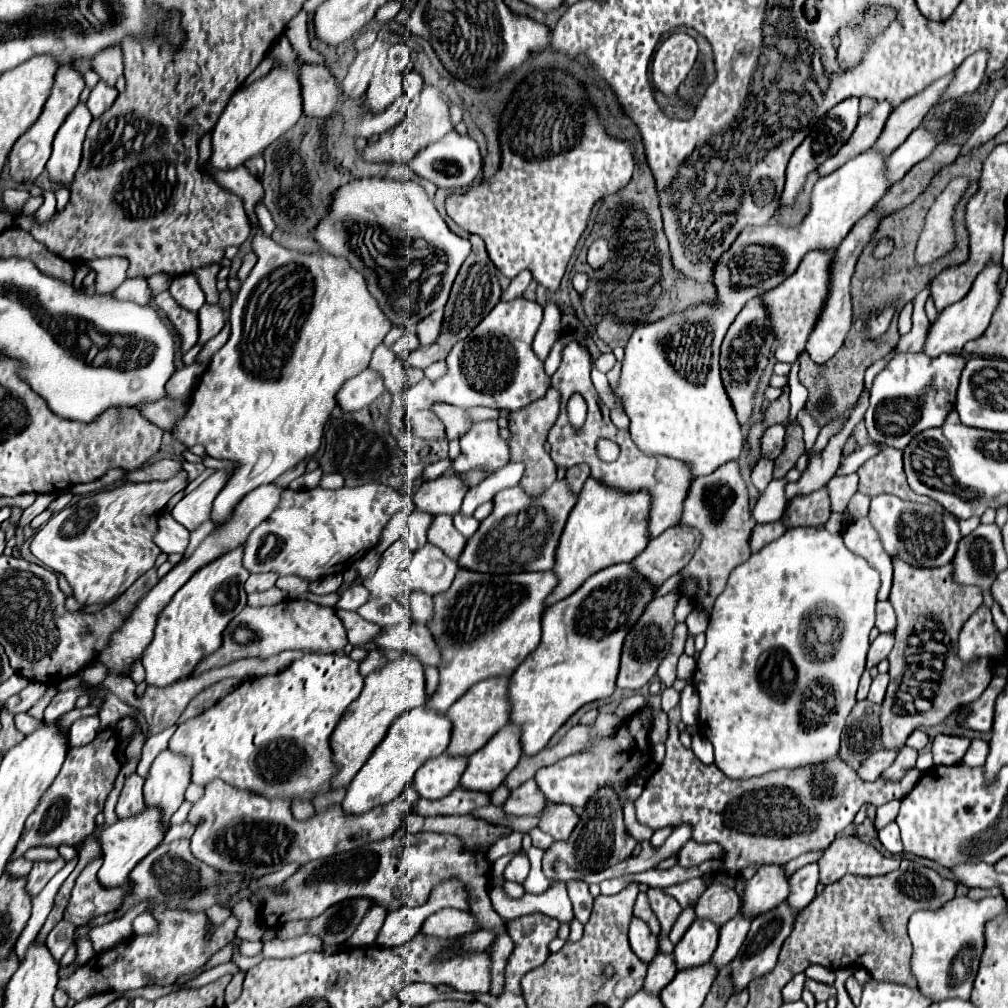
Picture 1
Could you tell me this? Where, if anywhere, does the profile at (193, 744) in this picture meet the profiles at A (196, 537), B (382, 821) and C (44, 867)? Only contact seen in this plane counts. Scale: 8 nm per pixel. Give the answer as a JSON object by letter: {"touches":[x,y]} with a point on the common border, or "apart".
{"A":"apart","B":{"touches":[247,789]},"C":"apart"}

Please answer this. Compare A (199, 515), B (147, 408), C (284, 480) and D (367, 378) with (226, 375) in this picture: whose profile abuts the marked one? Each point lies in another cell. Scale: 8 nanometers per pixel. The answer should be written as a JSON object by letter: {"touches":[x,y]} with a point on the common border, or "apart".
{"A":{"touches":[217,494]},"B":{"touches":[181,416]},"C":{"touches":[290,468]},"D":{"touches":[345,382]}}

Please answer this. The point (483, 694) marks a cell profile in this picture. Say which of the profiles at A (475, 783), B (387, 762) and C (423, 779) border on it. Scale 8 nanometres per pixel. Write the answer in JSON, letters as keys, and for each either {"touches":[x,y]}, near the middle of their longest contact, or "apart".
{"A":{"touches":[489,740]},"B":{"touches":[450,731]},"C":{"touches":[454,756]}}

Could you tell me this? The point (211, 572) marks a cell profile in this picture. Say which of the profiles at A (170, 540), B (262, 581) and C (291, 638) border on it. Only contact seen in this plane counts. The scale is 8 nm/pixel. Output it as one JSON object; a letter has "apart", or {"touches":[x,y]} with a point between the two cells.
{"A":"apart","B":{"touches":[244,584]},"C":{"touches":[219,644]}}

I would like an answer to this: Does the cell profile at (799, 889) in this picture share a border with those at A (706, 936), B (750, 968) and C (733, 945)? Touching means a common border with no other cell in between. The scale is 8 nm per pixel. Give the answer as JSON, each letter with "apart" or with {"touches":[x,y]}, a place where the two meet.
{"A":"apart","B":{"touches":[790,908]},"C":"apart"}

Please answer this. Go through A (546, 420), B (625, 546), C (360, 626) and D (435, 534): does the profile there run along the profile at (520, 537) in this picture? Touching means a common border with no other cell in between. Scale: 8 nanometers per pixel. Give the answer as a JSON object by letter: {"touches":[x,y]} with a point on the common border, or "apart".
{"A":{"touches":[532,495]},"B":{"touches":[561,531]},"C":"apart","D":{"touches":[462,551]}}

